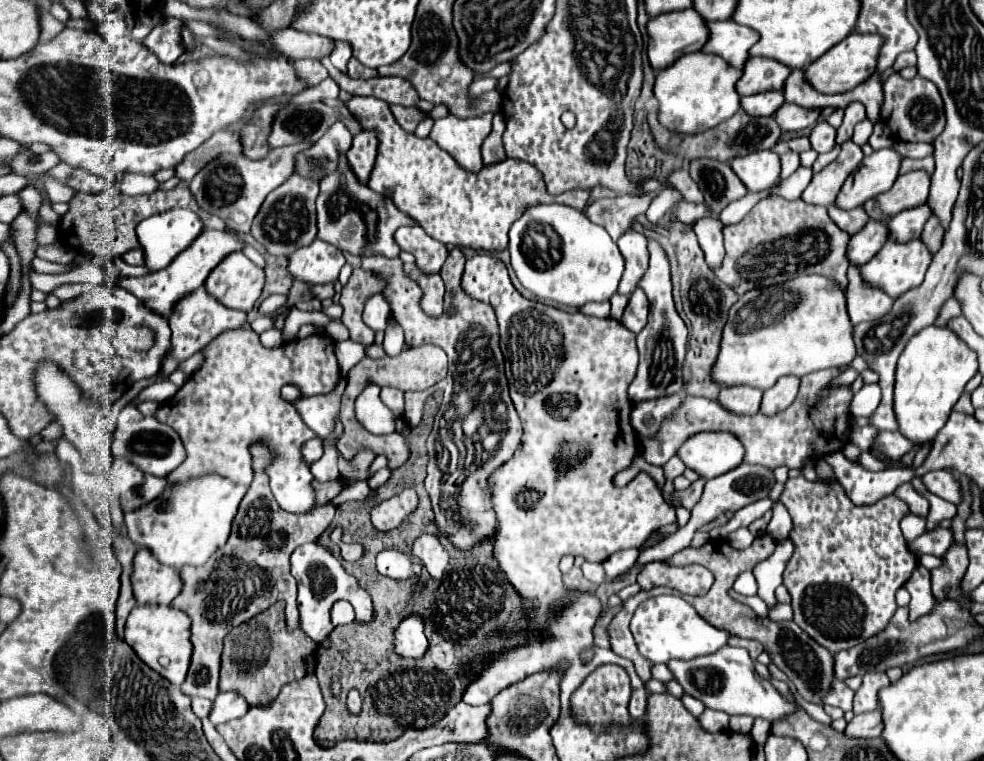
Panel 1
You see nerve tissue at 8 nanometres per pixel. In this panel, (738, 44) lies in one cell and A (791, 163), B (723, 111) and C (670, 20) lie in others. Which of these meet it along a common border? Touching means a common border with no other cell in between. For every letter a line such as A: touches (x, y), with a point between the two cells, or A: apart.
A: apart
B: touches (723, 58)
C: touches (708, 35)

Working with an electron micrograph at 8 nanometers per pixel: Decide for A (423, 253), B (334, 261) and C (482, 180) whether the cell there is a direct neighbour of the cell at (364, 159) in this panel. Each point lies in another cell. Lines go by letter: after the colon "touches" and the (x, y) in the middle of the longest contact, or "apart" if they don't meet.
A: apart
B: apart
C: touches (376, 150)

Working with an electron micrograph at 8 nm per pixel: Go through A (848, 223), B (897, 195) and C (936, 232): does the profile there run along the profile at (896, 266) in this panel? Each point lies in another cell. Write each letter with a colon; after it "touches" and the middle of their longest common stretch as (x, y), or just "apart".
A: apart
B: apart
C: touches (925, 246)

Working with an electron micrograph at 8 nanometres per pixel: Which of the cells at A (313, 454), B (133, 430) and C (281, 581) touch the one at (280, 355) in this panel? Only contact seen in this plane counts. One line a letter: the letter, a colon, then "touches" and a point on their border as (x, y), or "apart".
A: touches (301, 451)
B: touches (179, 436)
C: touches (268, 478)

